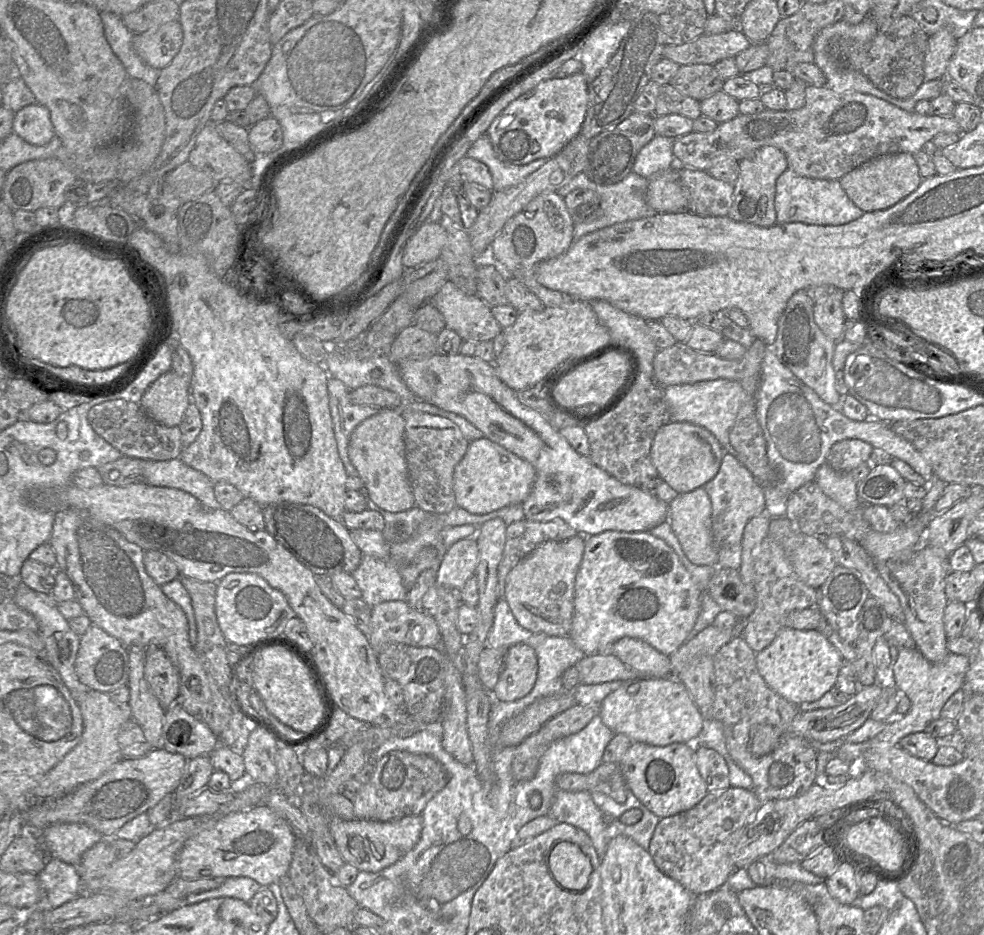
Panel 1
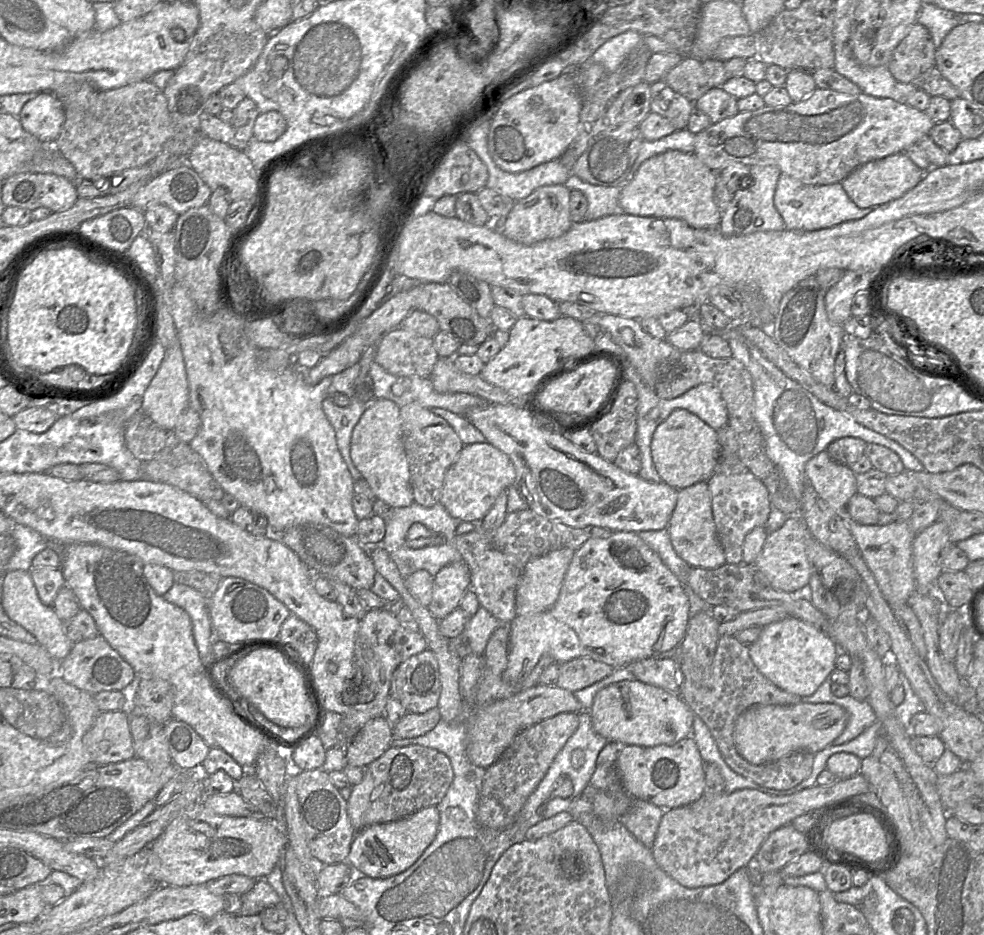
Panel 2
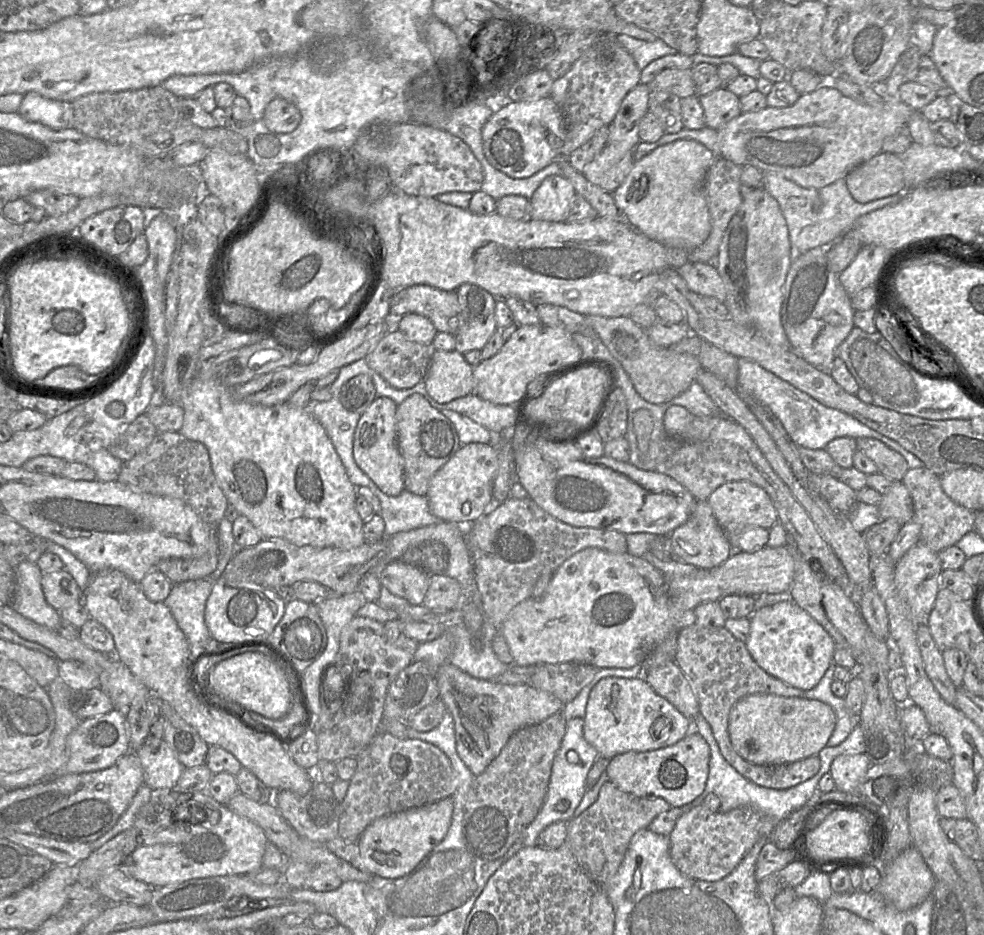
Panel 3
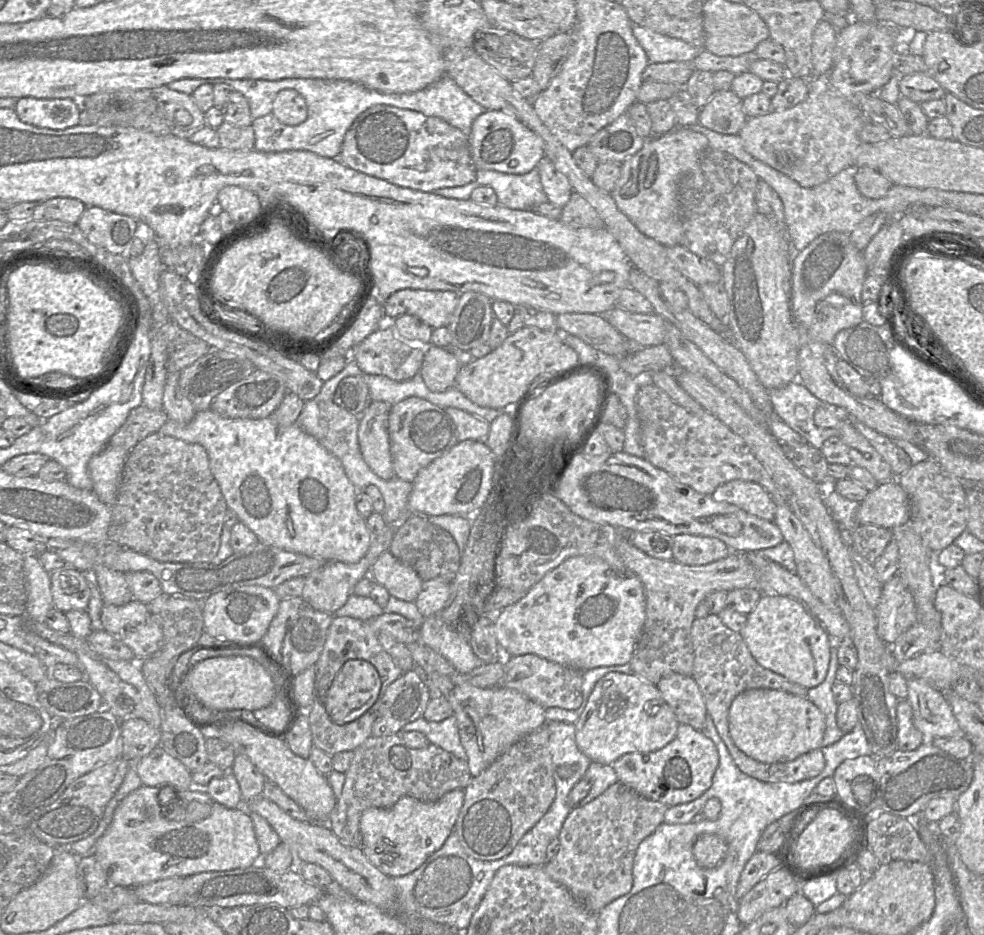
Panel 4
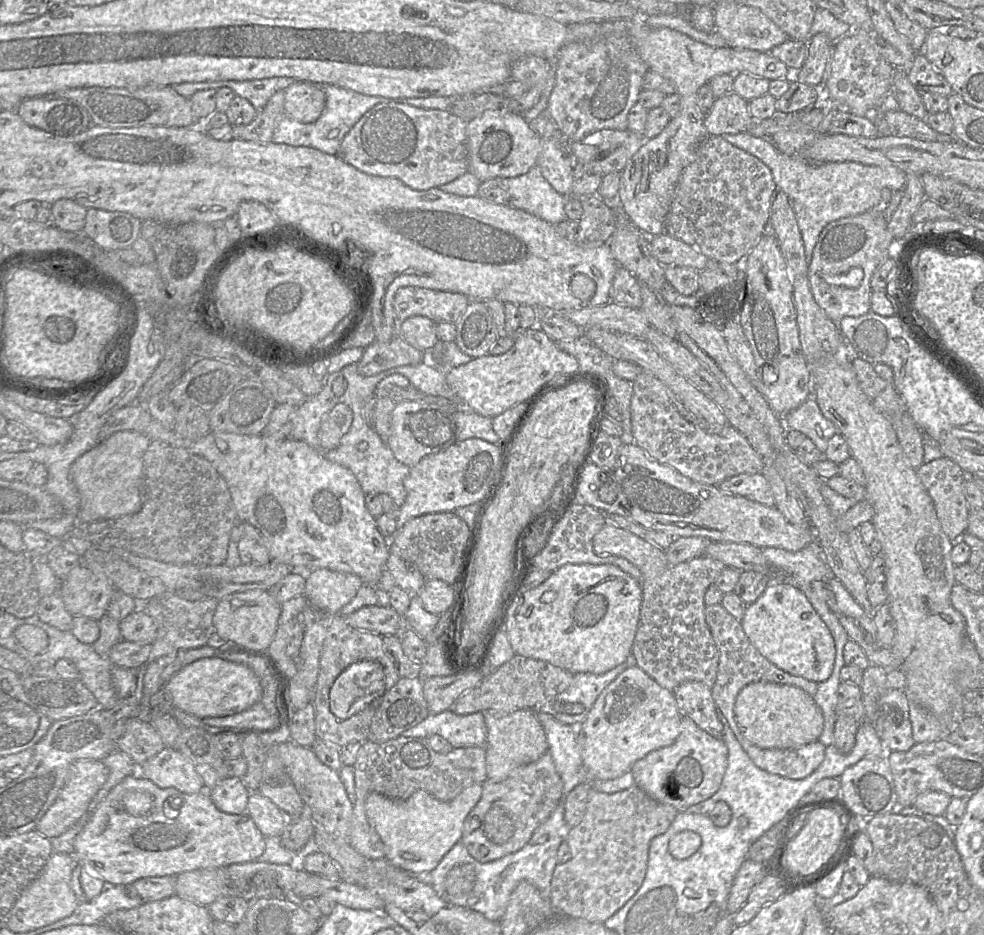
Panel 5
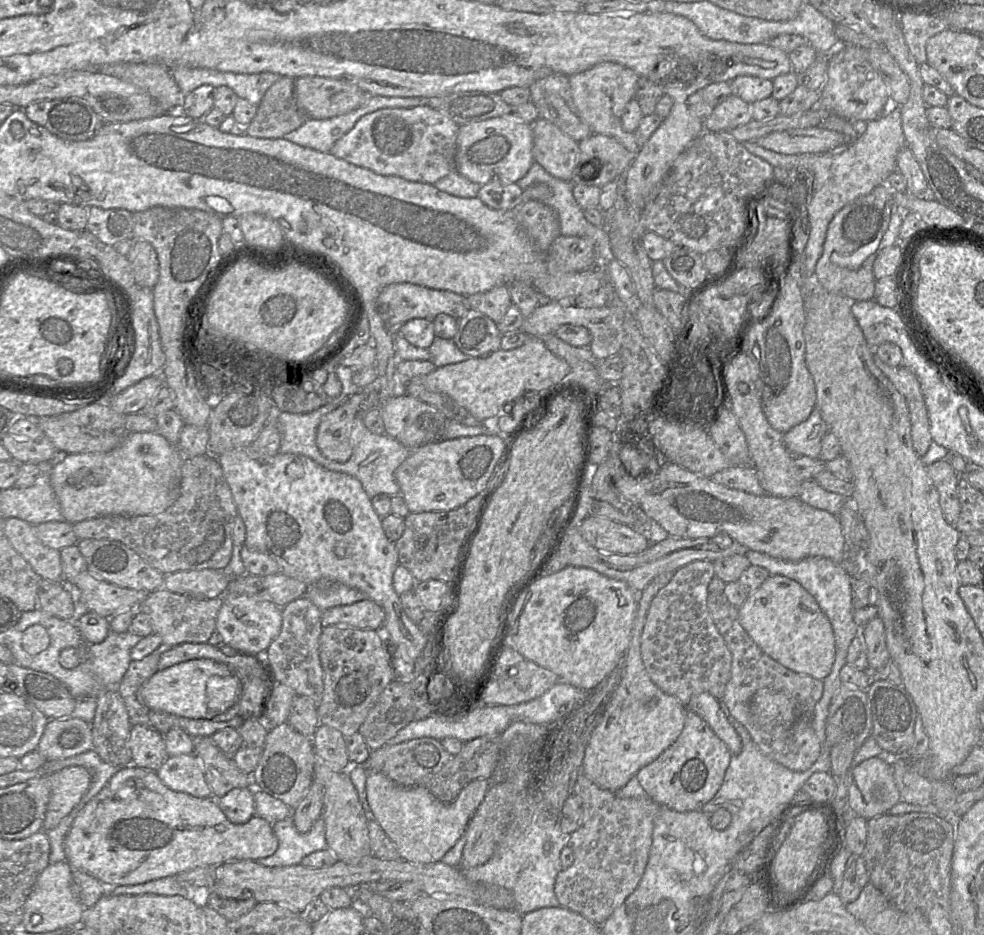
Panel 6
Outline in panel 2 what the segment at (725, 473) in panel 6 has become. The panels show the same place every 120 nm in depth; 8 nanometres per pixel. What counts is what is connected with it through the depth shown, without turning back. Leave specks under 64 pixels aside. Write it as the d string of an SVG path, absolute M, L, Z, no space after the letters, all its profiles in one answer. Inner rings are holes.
M750 471L740 474L714 472L706 482L711 495L713 518L726 563L740 564L745 536L755 527L765 527L773 508L768 489Z

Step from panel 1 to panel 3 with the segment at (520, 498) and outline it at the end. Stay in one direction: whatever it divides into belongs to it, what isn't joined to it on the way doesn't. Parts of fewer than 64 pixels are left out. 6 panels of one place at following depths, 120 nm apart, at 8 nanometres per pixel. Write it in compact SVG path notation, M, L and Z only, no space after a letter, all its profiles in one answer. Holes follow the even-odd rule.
M468 443L461 445L430 480L426 495L430 511L437 518L446 522L475 522L491 507L497 470L498 454L494 444Z

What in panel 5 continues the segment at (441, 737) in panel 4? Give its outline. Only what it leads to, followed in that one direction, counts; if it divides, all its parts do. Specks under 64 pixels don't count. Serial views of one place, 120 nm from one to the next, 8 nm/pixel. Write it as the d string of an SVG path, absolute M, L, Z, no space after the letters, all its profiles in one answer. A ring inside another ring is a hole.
M451 710L430 713L422 722L401 735L426 738L433 734L444 737L453 748L485 747L487 728L484 713L458 715Z

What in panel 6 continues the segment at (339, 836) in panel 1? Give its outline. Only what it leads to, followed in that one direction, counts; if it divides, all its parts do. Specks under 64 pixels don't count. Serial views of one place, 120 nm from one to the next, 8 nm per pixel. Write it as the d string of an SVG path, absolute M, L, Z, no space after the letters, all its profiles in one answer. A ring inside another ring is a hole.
M369 771L366 780L367 801L376 820L395 844L400 858L414 864L442 861L446 852L465 834L488 788L488 780L476 779L468 783L453 802L443 803L425 787L402 787L377 771Z

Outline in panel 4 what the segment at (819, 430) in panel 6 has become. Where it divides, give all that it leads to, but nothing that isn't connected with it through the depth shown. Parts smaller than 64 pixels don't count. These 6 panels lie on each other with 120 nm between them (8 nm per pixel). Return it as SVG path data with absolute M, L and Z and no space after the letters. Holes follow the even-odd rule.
M800 381L768 390L768 394L774 412L811 446L820 450L827 439L838 437L837 429L824 429L815 425L816 409L830 404L819 400Z

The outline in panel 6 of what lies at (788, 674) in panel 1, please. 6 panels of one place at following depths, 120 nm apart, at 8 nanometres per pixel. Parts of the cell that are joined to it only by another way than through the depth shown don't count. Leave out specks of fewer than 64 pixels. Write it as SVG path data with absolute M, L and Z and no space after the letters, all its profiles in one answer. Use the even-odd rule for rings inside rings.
M770 575L738 609L739 621L761 650L784 667L818 680L827 677L835 660L832 625L815 598L801 584Z

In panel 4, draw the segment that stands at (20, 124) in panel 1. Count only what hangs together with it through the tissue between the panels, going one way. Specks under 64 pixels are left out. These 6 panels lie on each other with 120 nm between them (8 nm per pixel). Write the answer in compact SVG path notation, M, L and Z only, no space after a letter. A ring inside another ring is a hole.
M17 99L14 108L19 119L27 124L53 130L63 130L80 123L79 101L65 99Z

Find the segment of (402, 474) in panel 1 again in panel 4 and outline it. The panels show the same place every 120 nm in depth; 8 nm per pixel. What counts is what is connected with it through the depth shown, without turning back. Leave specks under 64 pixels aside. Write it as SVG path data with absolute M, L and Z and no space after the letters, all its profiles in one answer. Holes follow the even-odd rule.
M372 401L359 422L358 443L364 461L381 479L395 476L388 434L391 406L383 401Z

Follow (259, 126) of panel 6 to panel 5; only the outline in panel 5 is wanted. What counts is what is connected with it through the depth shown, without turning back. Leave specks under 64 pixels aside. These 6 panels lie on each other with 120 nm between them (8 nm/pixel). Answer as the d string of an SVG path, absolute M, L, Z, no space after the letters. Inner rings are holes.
M284 90L277 91L249 124L233 126L233 139L270 142L276 126L285 116L284 98Z

